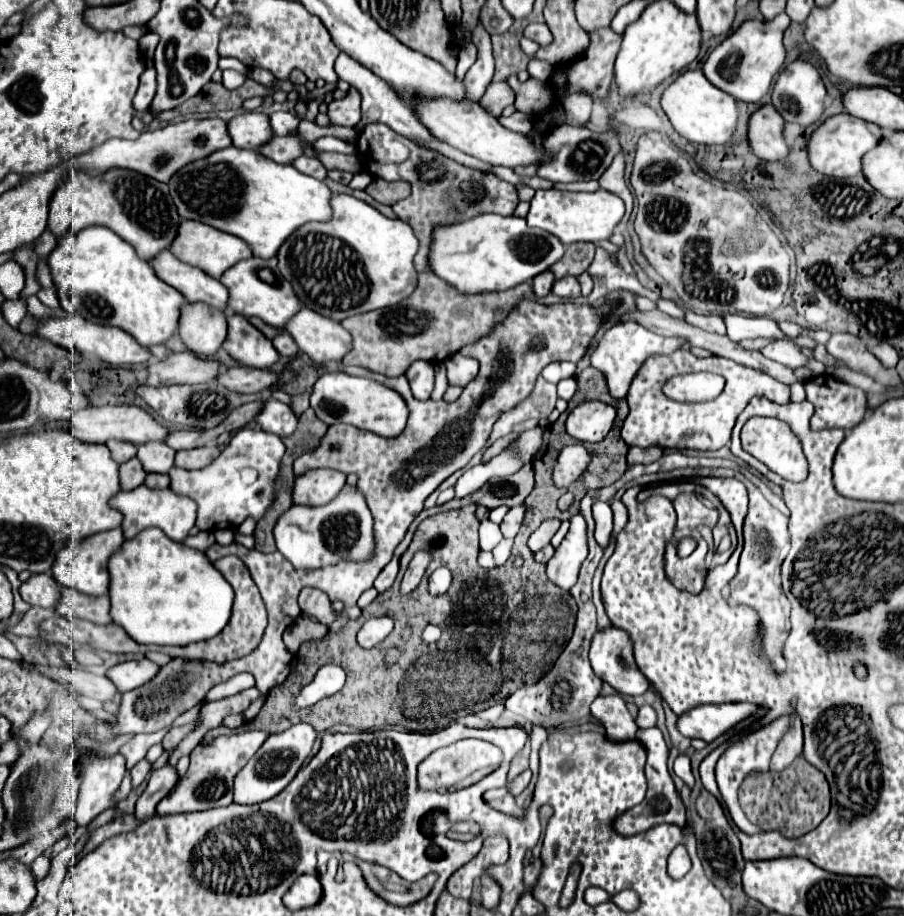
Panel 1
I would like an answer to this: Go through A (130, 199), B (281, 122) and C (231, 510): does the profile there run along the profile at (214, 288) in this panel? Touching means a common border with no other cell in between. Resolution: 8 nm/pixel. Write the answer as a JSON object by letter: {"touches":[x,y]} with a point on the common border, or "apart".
{"A":{"touches":[159,254]},"B":"apart","C":"apart"}

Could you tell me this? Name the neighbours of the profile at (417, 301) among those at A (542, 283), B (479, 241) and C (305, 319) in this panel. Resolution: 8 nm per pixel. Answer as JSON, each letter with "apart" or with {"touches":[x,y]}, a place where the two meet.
{"A":{"touches":[531,289]},"B":{"touches":[477,292]},"C":{"touches":[352,340]}}

